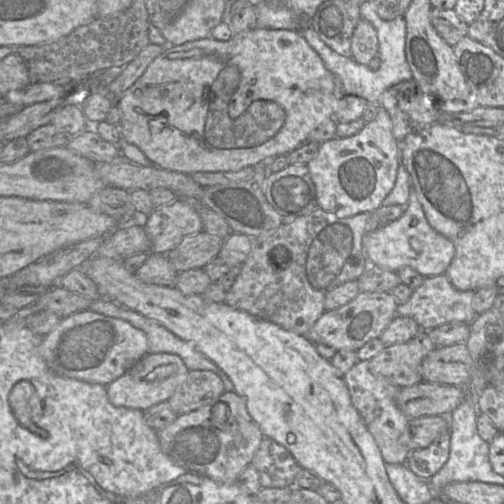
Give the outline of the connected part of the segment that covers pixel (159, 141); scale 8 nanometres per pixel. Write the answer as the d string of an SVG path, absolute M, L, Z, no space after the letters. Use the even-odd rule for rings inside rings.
M253 28L234 36L227 41L207 38L189 41L179 46L167 43L164 52L156 57L144 74L119 98L118 105L121 119L118 124L123 140L137 146L150 162L162 169L192 175L198 172L235 172L246 167L253 167L264 160L273 160L281 155L288 155L308 141L309 135L322 123L334 119L334 111L342 95L339 80L325 66L318 53L308 44L304 36L296 29Z

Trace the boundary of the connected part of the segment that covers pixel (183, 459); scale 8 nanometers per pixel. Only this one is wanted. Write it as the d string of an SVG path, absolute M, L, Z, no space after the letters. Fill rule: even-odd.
M225 391L211 403L197 410L178 415L174 422L157 431L157 435L163 453L174 464L221 484L236 482L243 469L251 463L264 438L260 428L247 411L245 399L235 391Z

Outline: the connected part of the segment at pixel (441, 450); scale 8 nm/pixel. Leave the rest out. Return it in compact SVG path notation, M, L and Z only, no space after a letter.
M444 432L428 447L411 451L406 464L418 477L429 480L446 463L450 454L451 432Z

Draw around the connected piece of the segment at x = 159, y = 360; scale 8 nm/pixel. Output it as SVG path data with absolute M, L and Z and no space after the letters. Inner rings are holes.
M146 354L122 376L106 386L108 400L116 407L145 411L153 405L167 401L188 371L183 360L176 354Z

